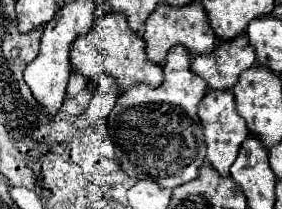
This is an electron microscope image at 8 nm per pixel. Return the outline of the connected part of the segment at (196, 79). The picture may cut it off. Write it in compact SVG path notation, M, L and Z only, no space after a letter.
M178 45L168 51L168 57L164 61L164 81L160 87L146 87L144 83L134 83L134 87L126 89L118 101L116 107L108 115L108 135L112 143L116 145L116 157L120 161L120 167L136 179L152 179L162 187L174 189L182 183L188 183L198 177L198 169L204 165L206 159L206 143L204 143L204 129L196 115L198 101L206 93L206 81L200 75L194 75L190 71L190 53L186 53L186 47Z

